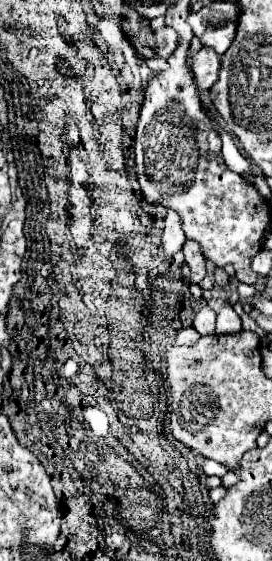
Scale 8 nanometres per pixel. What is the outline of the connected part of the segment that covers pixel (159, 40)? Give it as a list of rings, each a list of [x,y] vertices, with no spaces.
[[[162,27],[162,29],[158,29],[154,33],[154,37],[156,37],[156,49],[154,49],[154,53],[158,57],[162,57],[162,59],[170,57],[170,53],[174,51],[174,45],[178,41],[178,35],[174,35],[174,29]]]

